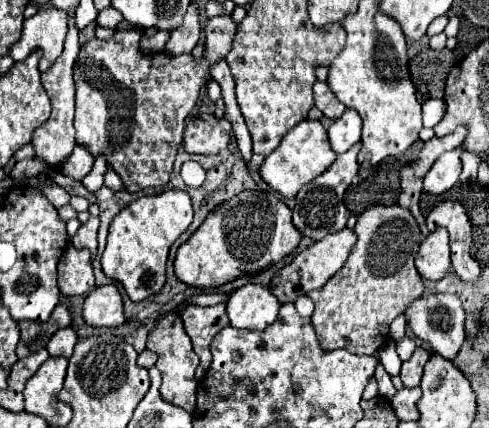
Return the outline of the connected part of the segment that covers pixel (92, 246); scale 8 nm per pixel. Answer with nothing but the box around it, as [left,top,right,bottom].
[72,216,98,254]

